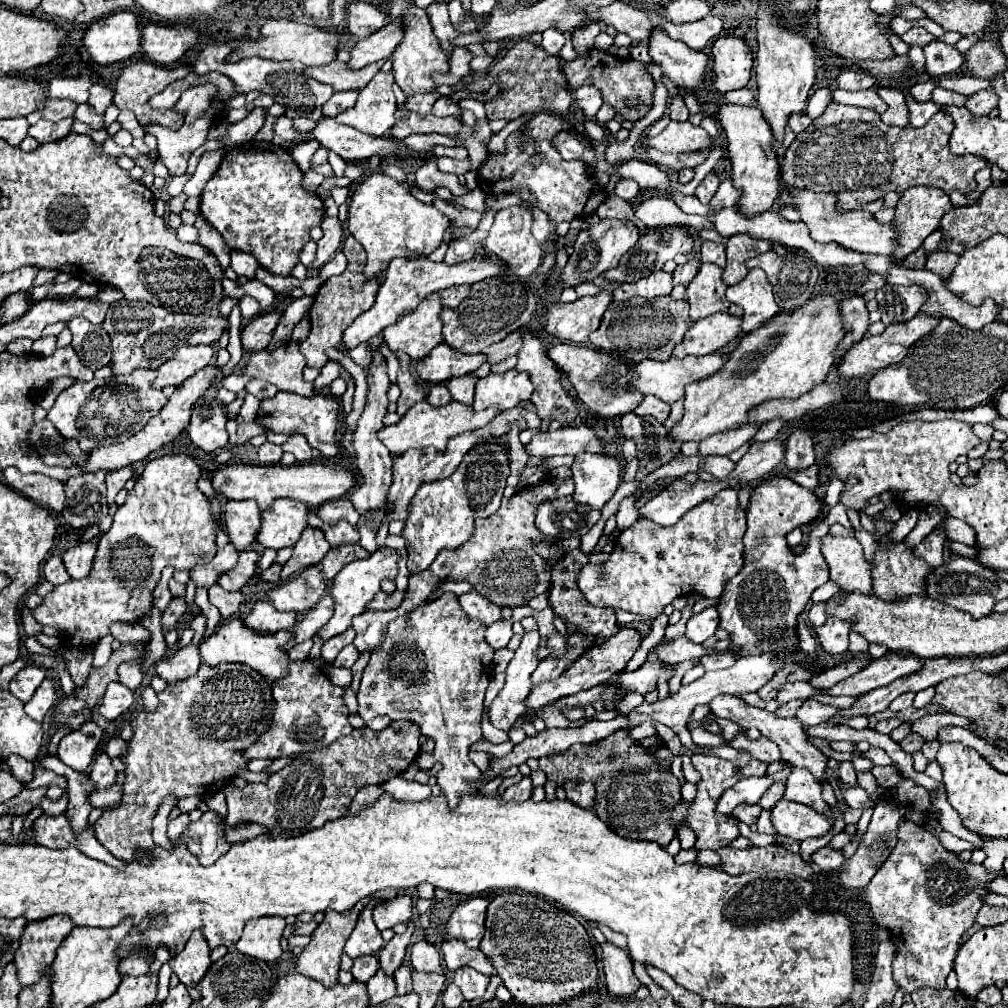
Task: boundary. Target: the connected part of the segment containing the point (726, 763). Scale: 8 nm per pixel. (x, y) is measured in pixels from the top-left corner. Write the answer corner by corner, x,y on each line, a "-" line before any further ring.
742,752
742,754
744,754
744,764
742,762
734,762
734,760
722,760
722,758
716,758
716,756
704,756
704,754
694,754
692,756
692,764
702,774
702,782
696,784
698,786
698,794
696,794
694,804
688,806
686,802
680,802
674,808
674,812
672,812
672,820
674,820
676,826
680,826
682,820
688,820
690,828
696,832
696,846
694,846
696,850
720,850
720,848
728,846
734,838
738,838
738,826
736,826
738,820
734,816
718,814
714,810
716,802
718,802
718,798
722,796
722,792
726,788
734,786
742,778
764,776
766,768
768,768
766,762
760,762
752,754
748,754
748,752

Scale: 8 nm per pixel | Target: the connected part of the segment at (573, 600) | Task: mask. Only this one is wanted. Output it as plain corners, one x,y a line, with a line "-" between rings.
572,550
570,554
566,554
558,564
556,564
556,570
552,568
552,590
550,590
550,602
552,602
552,608
554,612
560,616
560,618
568,618
572,624
578,626
578,632
584,632
588,636
596,636
596,644
600,644
604,638
616,634
616,616
614,616
614,610
612,608
598,608
598,606
592,606
588,604
578,586
576,586
576,574
580,572
580,566
584,566
588,562
588,556
582,554
580,550

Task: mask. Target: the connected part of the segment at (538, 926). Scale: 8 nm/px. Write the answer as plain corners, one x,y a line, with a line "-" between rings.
524,892
496,894
486,910
486,934
480,950
498,970
510,994
526,1004
558,1004
592,988
598,968
592,958
580,958
580,922
558,906

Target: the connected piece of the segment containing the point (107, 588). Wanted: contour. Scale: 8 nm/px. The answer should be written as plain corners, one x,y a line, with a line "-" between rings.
186,454
152,460
136,480
136,486
128,492
128,500
114,514
112,528
100,538
92,572
84,580
70,580
56,586
32,612
34,618
42,626
62,626
68,636
64,638
64,644
68,646
94,646
102,636
110,632
112,622
138,622
142,614
150,610
152,590
158,584
164,566
172,566
176,570
192,570
198,560
210,560
212,554
216,554
216,522
210,516
208,498
196,486
200,474
200,466

